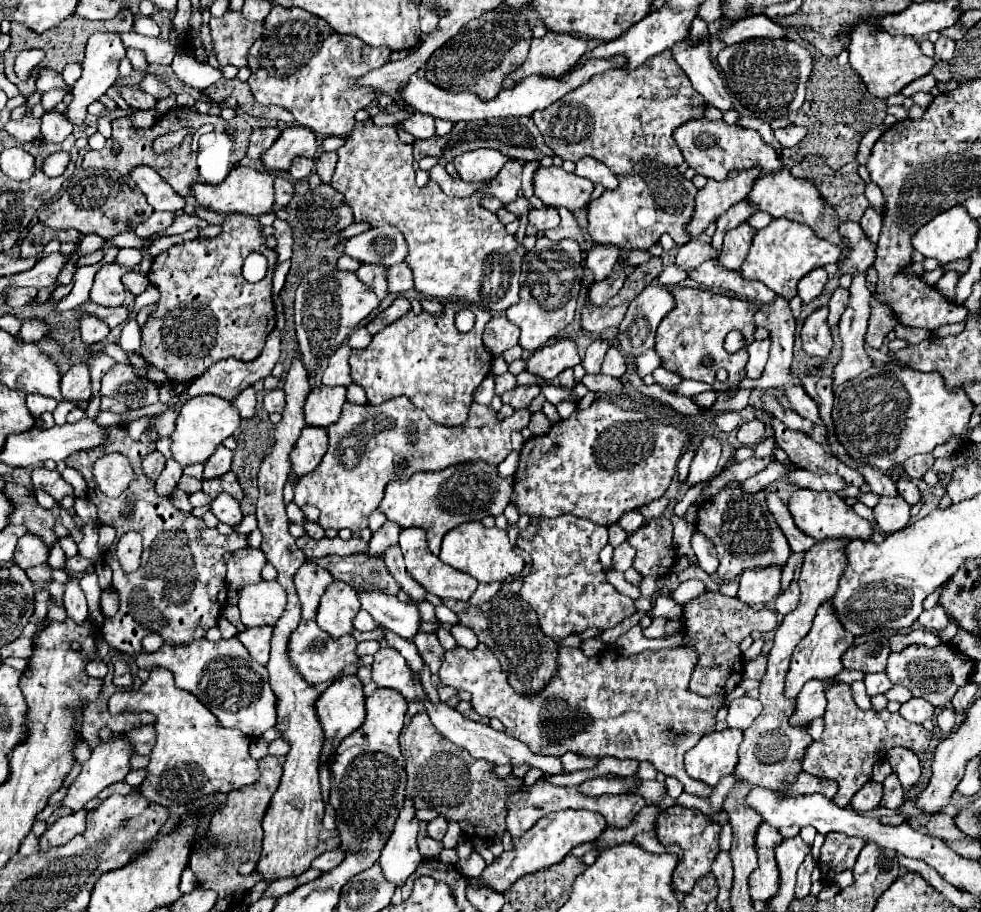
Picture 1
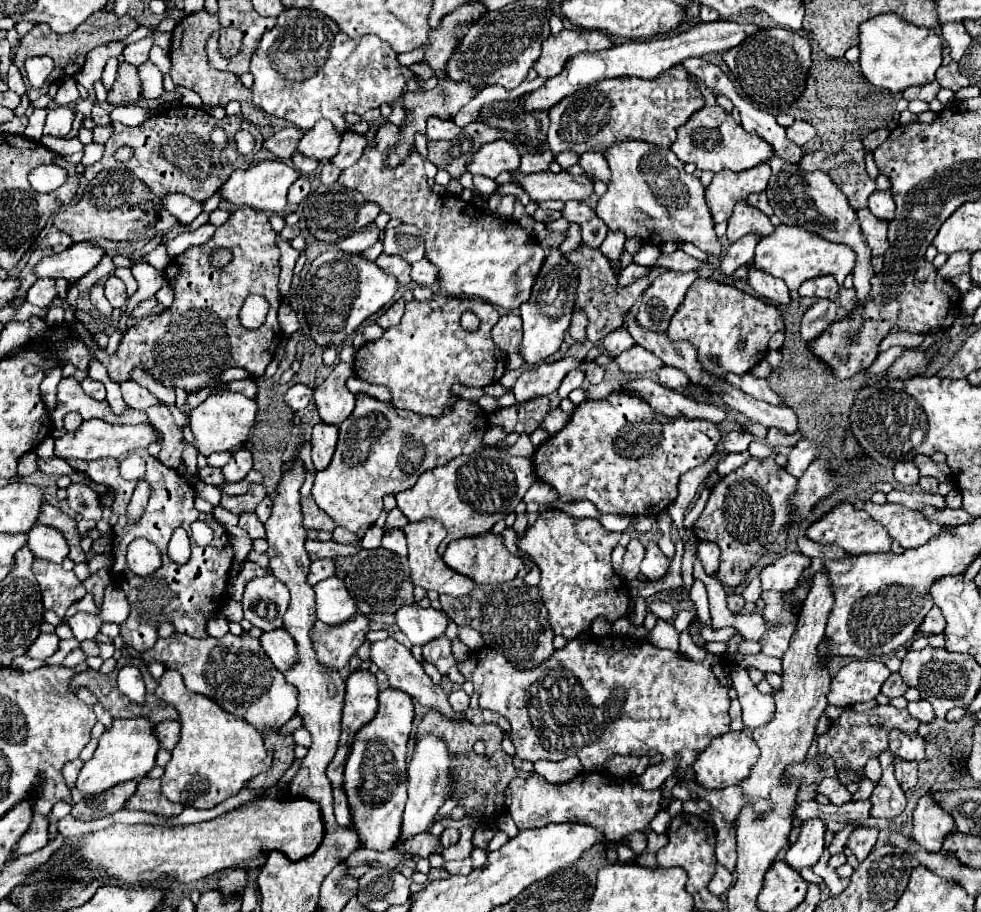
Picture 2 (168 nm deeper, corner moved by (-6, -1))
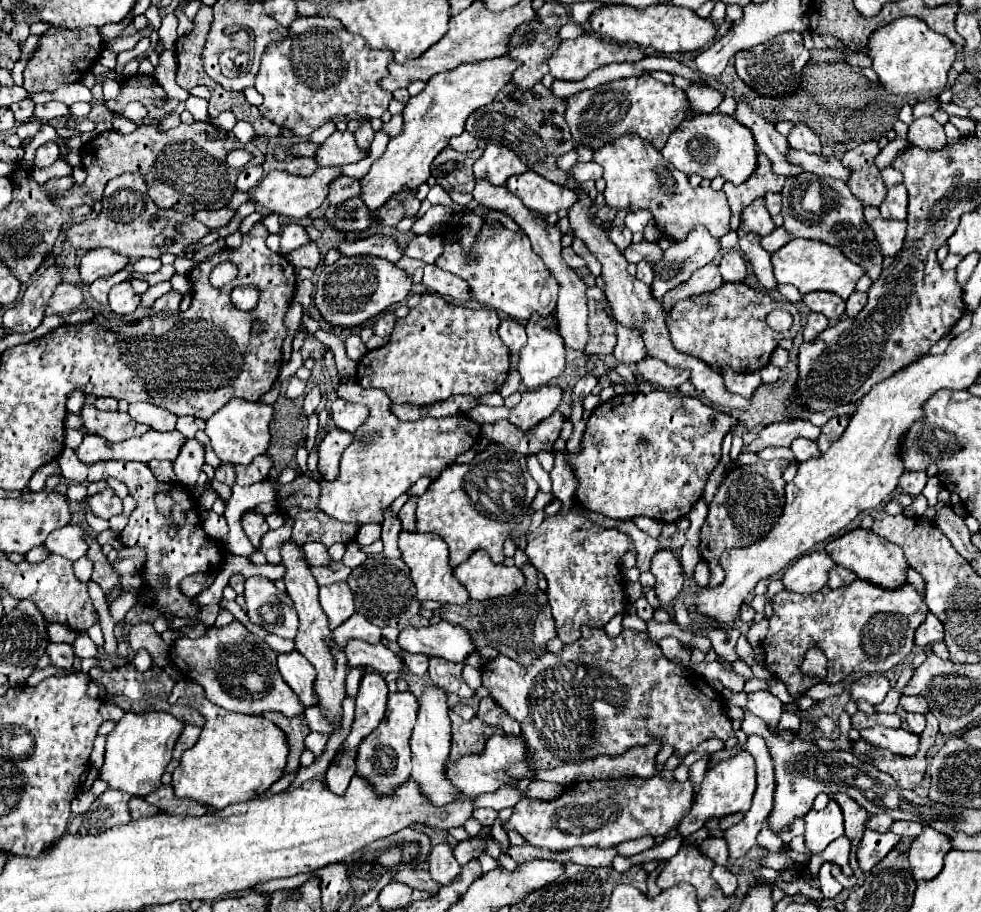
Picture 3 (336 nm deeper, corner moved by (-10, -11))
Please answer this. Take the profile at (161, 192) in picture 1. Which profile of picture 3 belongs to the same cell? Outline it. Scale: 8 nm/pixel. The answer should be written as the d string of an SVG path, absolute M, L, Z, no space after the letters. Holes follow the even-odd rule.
M221 208L221 210L199 210L199 212L195 212L193 216L201 222L201 224L205 224L207 228L211 228L211 230L215 230L215 228L221 228L221 226L225 226L231 218L233 218L233 210L229 210L229 208Z

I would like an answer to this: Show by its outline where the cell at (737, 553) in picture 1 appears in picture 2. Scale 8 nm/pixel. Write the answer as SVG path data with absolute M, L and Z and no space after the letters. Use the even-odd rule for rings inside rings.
M751 458L745 466L727 474L711 488L705 510L695 522L693 532L699 540L719 546L721 558L715 578L723 586L739 586L759 560L757 552L763 546L769 546L769 554L785 548L789 522L787 500L795 492L795 484L797 480L777 466L773 458Z

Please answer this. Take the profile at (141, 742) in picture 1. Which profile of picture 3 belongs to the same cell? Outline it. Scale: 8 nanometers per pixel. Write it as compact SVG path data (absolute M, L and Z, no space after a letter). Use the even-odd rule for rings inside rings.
M185 724L183 732L181 732L181 736L179 736L179 740L177 740L175 748L173 748L173 758L175 758L175 760L179 760L179 758L183 756L183 752L185 752L187 748L191 748L191 746L197 742L199 734L201 734L201 728L199 728L199 726Z

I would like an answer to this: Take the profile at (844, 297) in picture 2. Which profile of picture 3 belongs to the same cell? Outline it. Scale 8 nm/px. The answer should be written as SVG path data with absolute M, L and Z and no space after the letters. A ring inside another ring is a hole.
M853 292L849 298L847 298L847 316L857 316L861 312L861 308L865 306L867 302L867 294L861 294L861 292Z

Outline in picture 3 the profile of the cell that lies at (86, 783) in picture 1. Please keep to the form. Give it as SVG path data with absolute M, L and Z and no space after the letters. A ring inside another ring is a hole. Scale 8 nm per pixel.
M125 712L115 730L107 736L105 764L99 770L99 778L113 790L121 790L131 796L147 796L161 786L161 776L171 760L171 752L181 730L183 722L165 712Z

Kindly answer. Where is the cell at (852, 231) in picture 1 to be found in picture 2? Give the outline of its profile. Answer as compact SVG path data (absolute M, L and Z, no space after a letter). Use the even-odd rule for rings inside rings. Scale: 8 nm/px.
M867 208L857 210L857 216L859 216L859 222L861 222L861 230L867 238L867 244L873 250L873 256L885 254L885 250L889 248L889 242L887 242L889 222L883 222L881 218L875 218L871 214L871 210L867 210Z

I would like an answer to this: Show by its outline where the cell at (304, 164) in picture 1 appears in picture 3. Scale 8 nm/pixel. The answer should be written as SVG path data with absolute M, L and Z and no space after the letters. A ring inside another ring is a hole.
M293 158L287 164L287 172L295 174L295 176L311 176L315 172L317 164L313 158Z

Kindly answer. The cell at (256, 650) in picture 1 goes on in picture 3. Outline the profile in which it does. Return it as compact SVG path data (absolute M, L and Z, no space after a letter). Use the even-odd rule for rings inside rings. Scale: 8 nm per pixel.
M297 650L279 654L277 662L279 662L279 672L281 672L283 680L293 688L293 692L299 696L301 704L313 706L315 704L315 696L313 696L315 668L311 666L311 662L307 658L303 658L303 654L299 654Z

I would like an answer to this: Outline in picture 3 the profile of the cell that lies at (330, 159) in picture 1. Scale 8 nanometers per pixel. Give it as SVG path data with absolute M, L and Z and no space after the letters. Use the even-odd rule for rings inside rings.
M365 122L357 132L355 132L355 140L357 140L357 144L359 144L359 148L363 150L363 152L369 152L369 148L371 148L371 142L373 142L373 130L371 130L371 124L369 122Z

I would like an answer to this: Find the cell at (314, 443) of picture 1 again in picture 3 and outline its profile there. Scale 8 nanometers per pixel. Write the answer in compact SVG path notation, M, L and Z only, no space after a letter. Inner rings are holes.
M331 428L325 432L319 444L319 474L323 480L335 480L339 474L339 460L345 448L351 444L353 434L343 432L339 428Z

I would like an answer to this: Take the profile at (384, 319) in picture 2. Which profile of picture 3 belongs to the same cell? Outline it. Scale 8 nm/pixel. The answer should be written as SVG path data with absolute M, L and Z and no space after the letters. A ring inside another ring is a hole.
M383 312L381 316L375 318L375 324L373 324L373 332L381 338L389 336L395 328L395 322L397 322L397 316L393 312Z

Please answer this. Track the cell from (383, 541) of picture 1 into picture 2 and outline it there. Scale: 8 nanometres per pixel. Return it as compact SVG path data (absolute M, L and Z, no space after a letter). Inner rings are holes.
M393 508L391 512L389 512L389 516L387 516L387 528L403 528L407 524L407 518L405 518L405 514L399 510L399 508Z

